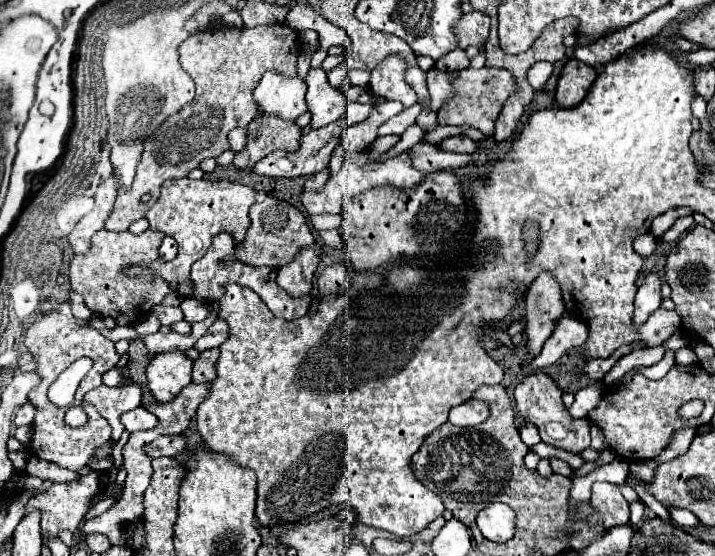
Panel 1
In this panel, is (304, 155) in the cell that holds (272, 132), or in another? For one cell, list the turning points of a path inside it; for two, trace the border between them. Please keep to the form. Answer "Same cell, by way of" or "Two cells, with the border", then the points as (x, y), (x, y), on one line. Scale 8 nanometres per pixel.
Two cells, with the border (251, 170), (262, 157), (265, 157), (272, 151), (278, 149), (296, 150), (303, 135)

